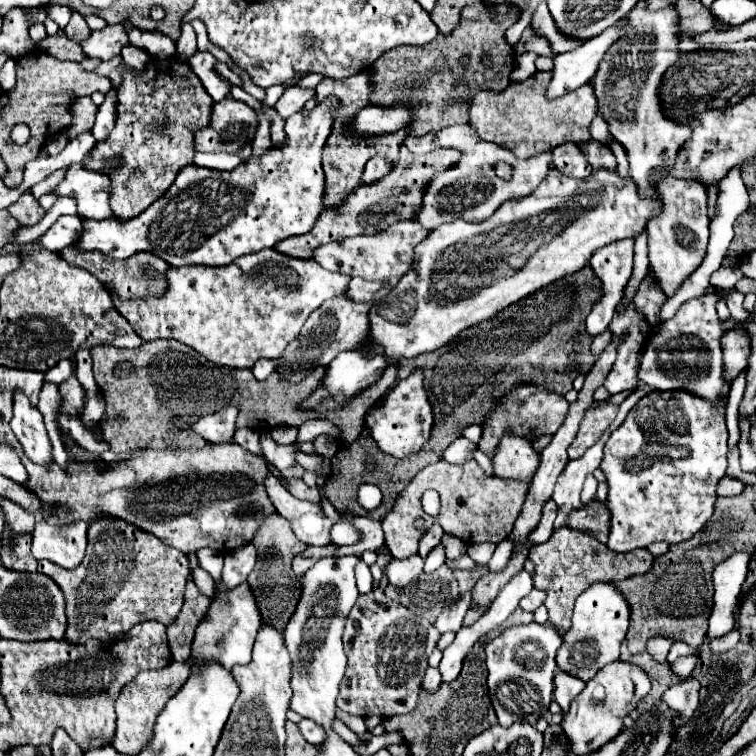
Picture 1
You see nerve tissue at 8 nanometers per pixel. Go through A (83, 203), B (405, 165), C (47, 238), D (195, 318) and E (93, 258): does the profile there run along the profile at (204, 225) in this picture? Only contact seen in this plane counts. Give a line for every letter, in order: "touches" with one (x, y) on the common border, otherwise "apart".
A: touches (99, 219)
B: touches (302, 233)
C: touches (81, 232)
D: touches (195, 264)
E: touches (118, 258)

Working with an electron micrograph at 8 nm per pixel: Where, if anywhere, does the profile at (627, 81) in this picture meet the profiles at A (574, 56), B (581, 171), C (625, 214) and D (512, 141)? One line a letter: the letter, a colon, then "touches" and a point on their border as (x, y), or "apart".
A: touches (604, 55)
B: apart
C: touches (638, 189)
D: touches (595, 95)

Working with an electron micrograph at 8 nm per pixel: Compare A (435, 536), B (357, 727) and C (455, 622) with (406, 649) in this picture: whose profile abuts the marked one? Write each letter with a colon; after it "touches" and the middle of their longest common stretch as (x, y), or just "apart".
A: apart
B: touches (350, 713)
C: touches (436, 628)

